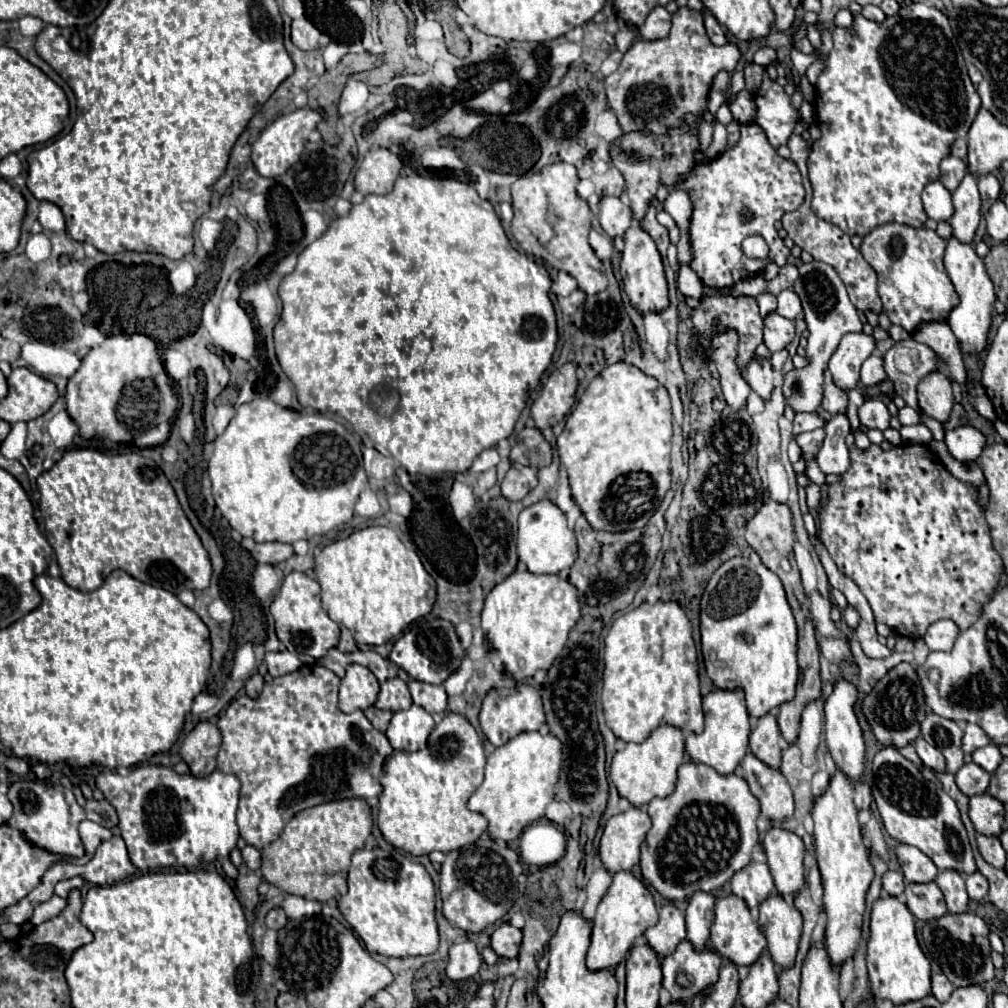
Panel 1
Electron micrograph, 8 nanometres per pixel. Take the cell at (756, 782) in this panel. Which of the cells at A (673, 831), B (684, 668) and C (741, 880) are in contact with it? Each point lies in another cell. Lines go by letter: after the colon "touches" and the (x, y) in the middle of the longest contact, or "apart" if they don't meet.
A: touches (749, 790)
B: apart
C: apart

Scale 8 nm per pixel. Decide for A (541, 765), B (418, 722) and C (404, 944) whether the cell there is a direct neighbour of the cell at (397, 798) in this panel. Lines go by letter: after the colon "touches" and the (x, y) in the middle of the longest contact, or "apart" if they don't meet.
A: touches (473, 793)
B: touches (411, 752)
C: touches (398, 848)

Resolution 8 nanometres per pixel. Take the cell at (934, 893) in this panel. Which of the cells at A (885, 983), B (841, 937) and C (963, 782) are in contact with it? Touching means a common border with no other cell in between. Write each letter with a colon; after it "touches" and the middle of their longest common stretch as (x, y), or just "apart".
A: touches (908, 909)
B: apart
C: apart

